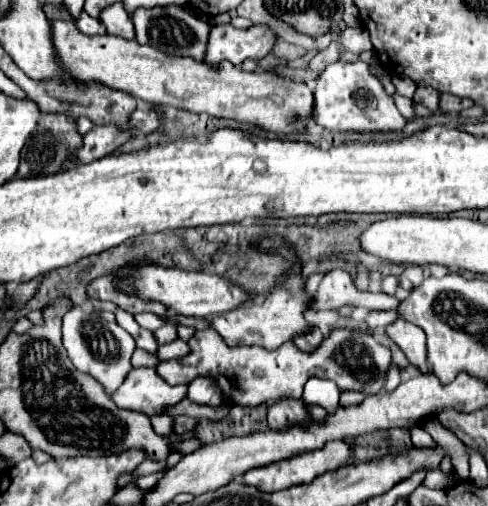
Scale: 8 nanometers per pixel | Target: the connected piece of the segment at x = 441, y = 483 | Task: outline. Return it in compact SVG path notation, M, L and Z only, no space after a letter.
M436 469L436 471L428 471L424 485L430 489L446 489L448 485L454 485L458 481L460 481L460 477L456 473L442 473L440 469Z

